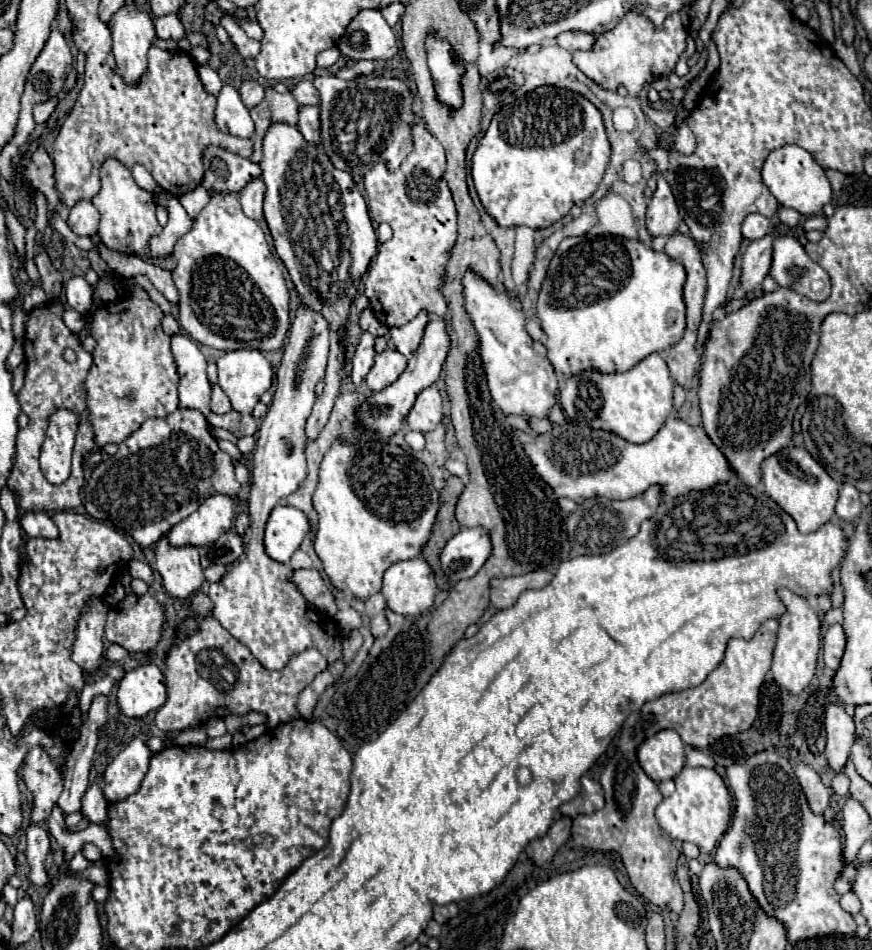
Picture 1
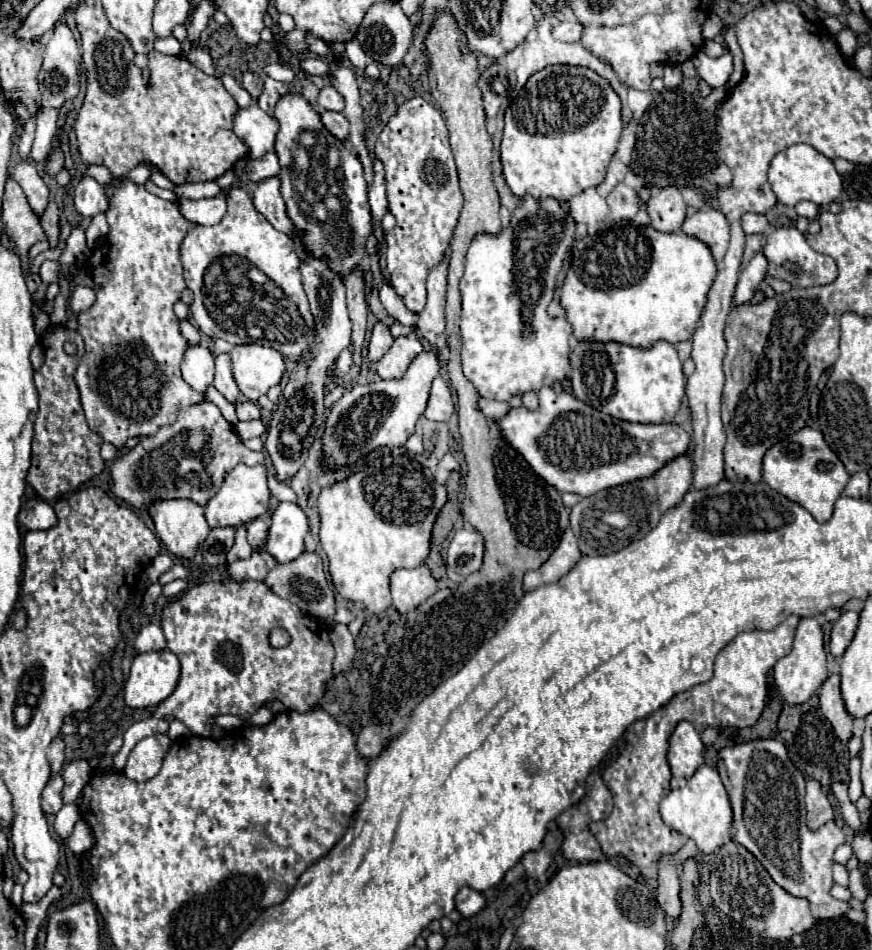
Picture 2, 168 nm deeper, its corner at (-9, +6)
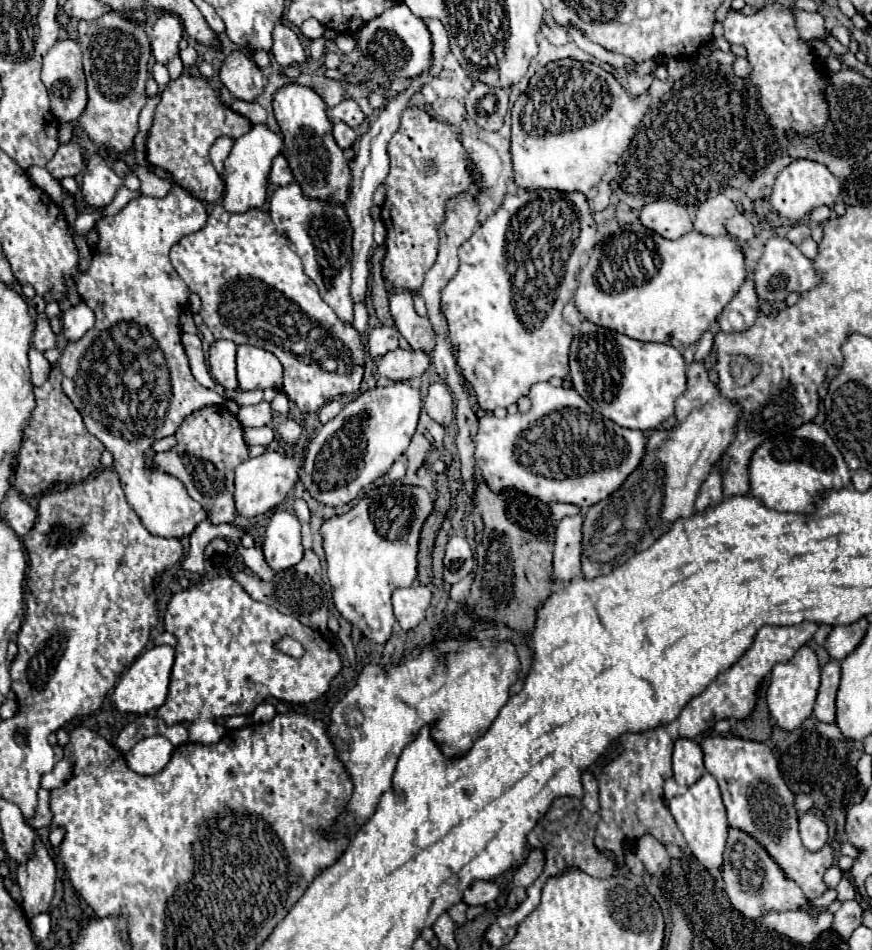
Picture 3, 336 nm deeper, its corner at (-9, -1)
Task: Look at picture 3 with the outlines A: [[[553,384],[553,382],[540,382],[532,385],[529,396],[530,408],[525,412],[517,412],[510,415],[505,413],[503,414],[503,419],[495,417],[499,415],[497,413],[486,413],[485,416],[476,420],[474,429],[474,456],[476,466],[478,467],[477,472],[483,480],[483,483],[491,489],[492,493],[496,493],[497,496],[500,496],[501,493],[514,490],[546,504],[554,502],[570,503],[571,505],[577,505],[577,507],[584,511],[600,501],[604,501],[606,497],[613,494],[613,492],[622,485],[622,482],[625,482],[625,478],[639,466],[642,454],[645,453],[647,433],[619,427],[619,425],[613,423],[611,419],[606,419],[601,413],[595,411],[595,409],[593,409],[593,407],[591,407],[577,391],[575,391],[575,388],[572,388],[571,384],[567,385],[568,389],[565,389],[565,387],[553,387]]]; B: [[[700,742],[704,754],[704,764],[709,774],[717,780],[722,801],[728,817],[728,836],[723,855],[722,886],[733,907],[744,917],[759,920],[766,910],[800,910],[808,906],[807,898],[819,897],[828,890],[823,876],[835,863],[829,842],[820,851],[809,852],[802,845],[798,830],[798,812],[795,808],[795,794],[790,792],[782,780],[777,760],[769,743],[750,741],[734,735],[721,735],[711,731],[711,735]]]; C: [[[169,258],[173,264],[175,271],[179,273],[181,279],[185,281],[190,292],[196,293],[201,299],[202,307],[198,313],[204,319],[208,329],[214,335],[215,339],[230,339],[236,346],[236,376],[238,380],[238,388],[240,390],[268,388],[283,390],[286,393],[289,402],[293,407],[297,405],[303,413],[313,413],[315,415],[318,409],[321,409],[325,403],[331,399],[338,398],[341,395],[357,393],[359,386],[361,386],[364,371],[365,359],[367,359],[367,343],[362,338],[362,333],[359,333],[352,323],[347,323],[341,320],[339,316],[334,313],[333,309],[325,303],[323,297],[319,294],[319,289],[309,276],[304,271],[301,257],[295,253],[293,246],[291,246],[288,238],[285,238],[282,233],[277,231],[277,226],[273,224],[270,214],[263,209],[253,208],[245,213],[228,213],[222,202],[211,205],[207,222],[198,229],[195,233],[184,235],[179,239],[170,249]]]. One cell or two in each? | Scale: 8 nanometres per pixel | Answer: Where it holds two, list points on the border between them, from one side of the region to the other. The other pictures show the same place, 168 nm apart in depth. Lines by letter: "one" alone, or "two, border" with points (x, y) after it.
A: one
B: two, border (729, 826), (741, 828), (754, 836), (780, 868), (798, 886), (806, 898)
C: two, border (236, 346), (242, 343), (252, 343), (268, 350), (283, 368), (282, 389)

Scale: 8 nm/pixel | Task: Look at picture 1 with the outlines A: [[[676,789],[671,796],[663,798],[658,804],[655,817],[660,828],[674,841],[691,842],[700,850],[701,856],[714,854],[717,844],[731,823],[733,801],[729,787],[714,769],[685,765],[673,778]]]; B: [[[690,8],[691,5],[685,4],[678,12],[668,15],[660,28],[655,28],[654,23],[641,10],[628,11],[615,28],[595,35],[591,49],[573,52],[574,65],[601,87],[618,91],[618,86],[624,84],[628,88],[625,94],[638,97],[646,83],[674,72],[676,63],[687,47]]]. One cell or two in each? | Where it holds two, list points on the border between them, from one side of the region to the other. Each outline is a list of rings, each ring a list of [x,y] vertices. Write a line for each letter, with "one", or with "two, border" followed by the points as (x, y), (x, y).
A: one
B: one

